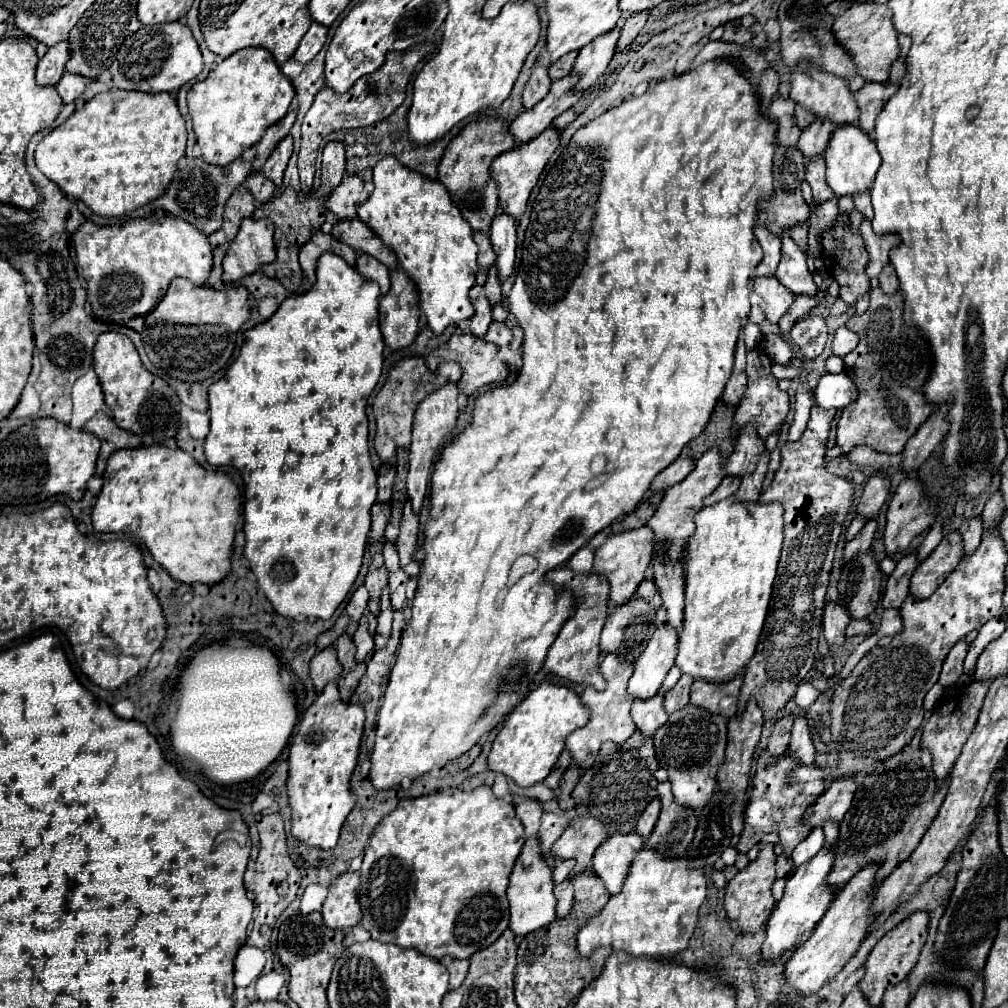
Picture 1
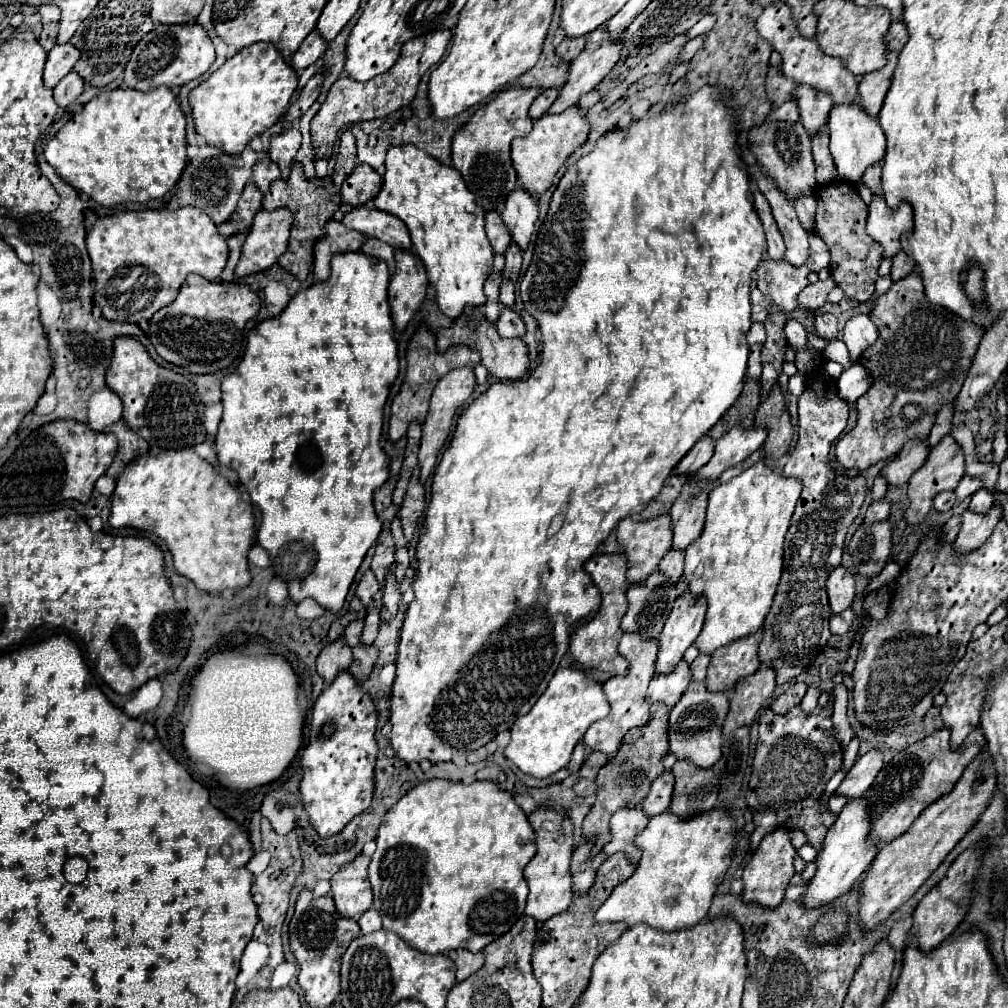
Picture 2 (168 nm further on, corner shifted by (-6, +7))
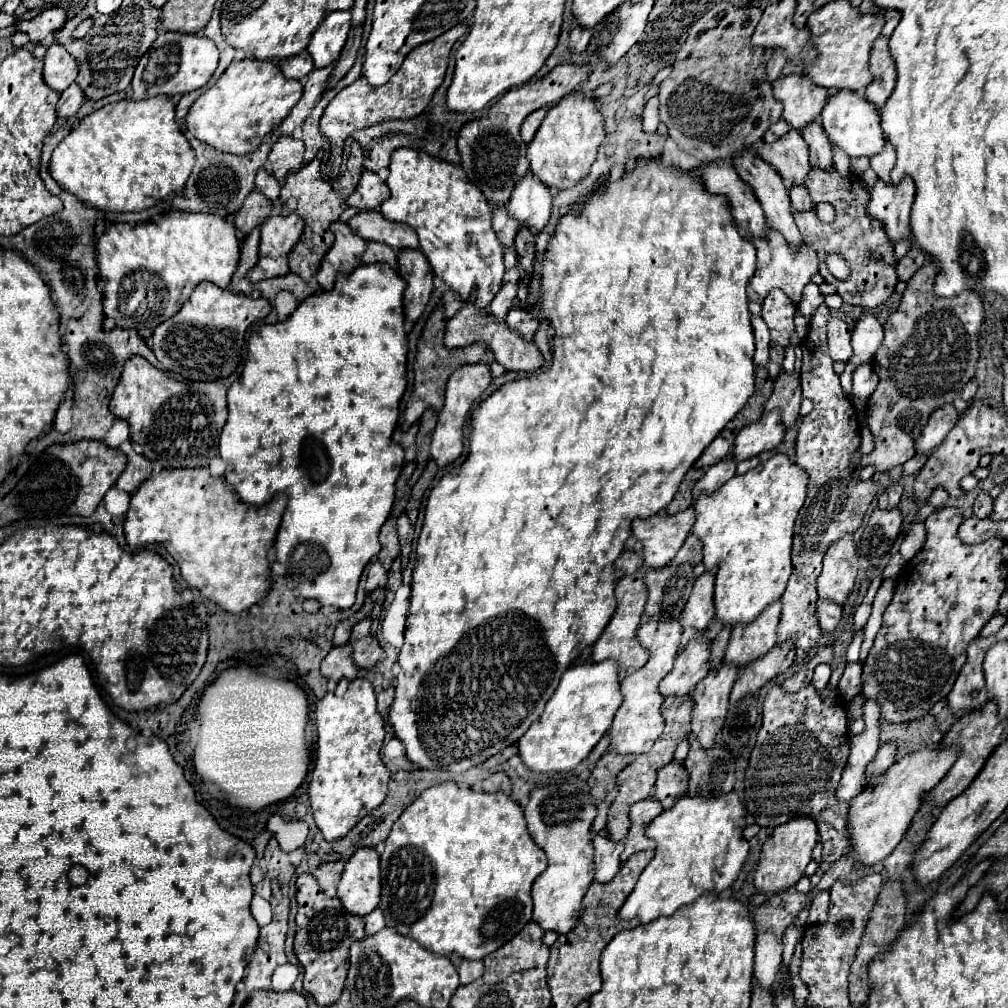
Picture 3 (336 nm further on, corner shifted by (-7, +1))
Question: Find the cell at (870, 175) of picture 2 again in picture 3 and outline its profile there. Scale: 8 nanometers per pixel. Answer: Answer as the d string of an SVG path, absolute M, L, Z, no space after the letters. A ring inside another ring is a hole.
M890 143L884 145L884 151L880 151L880 155L874 155L870 159L870 167L874 169L874 173L878 175L880 181L890 183L890 171L894 167L894 147Z

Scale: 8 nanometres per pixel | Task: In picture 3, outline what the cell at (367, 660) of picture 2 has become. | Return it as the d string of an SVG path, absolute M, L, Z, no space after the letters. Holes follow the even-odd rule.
M368 619L354 625L352 635L350 635L350 645L354 649L352 659L362 671L372 669L376 661L384 659L384 651L380 647L380 643L374 637L370 637L370 621Z

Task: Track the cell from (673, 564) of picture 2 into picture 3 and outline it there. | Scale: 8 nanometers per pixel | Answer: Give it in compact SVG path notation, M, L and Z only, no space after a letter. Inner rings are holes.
M688 535L688 539L684 541L682 549L678 551L678 555L668 563L668 565L680 565L680 563L690 563L690 565L698 565L702 561L702 547L700 541L694 535Z

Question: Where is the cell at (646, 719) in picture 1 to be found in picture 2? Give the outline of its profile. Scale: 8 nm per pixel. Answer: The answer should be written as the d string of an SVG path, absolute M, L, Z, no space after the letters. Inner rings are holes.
M681 661L669 675L655 675L647 689L647 701L649 703L665 703L667 707L673 707L687 685L691 683L691 667L689 663Z

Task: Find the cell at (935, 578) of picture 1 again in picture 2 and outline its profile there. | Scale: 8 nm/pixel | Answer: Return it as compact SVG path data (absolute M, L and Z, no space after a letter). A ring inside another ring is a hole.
M993 505L993 509L989 509L985 515L973 513L969 509L963 511L963 525L961 525L961 533L955 539L955 549L963 555L983 545L1001 517L1003 517L1003 509L999 505Z

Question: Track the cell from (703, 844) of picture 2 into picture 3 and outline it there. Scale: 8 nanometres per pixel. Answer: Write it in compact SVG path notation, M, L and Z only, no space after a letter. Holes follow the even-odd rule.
M736 793L720 799L688 799L682 795L672 809L662 811L646 827L646 837L656 843L654 857L616 915L620 919L638 917L640 923L650 923L662 915L674 915L704 893L720 895L726 891L738 877L748 855L748 841L742 835L744 827L742 803Z

